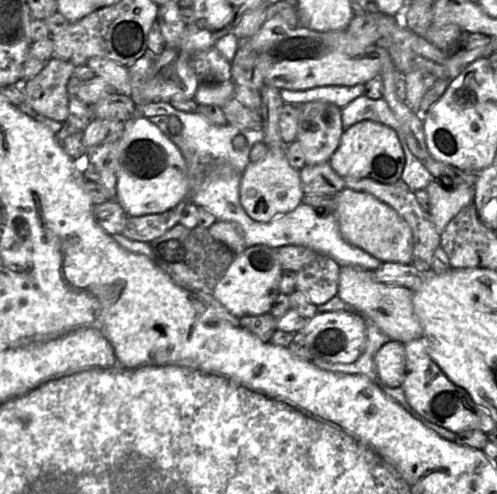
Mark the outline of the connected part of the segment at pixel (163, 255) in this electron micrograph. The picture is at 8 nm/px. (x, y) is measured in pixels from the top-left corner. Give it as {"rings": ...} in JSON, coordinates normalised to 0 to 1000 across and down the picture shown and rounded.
{"rings":[[[362,451],[300,494],[312,516],[310,530],[382,591],[429,591],[475,518],[453,494],[431,484],[416,464],[402,457],[376,462]]]}

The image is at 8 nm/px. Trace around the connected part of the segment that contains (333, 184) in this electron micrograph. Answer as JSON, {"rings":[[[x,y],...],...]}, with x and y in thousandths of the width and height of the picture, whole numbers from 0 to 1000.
{"rings":[[[660,328],[616,332],[602,350],[614,393],[676,393],[694,381],[692,362],[670,344]]]}

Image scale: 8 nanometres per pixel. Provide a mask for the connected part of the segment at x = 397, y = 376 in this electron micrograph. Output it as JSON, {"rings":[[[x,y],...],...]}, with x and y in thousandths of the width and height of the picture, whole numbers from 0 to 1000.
{"rings":[[[787,688],[755,717],[759,771],[785,785],[809,783],[815,765],[815,696]]]}

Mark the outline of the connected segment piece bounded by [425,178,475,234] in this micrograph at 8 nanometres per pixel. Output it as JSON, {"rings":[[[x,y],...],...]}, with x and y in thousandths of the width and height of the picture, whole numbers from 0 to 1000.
{"rings":[[[877,360],[855,383],[865,401],[863,433],[883,474],[932,419],[952,409],[956,395],[956,374],[928,370],[895,377]]]}

